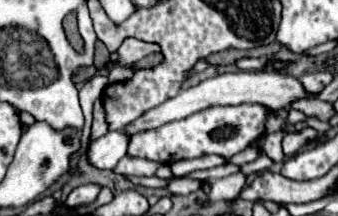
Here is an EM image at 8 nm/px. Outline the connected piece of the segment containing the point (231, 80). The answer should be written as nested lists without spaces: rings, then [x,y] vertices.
[[[235,71],[235,73],[221,73],[215,75],[211,79],[201,81],[199,85],[193,85],[189,89],[179,91],[177,97],[157,105],[155,109],[143,113],[137,121],[129,123],[125,127],[125,133],[133,135],[137,131],[145,131],[145,129],[155,129],[161,127],[169,121],[177,121],[177,119],[185,119],[191,113],[199,113],[203,109],[209,109],[211,105],[243,105],[243,103],[257,103],[263,105],[267,109],[273,111],[281,111],[283,107],[287,107],[291,101],[299,99],[299,97],[311,97],[309,93],[303,91],[299,79],[291,77],[291,75],[281,75],[275,71]]]

